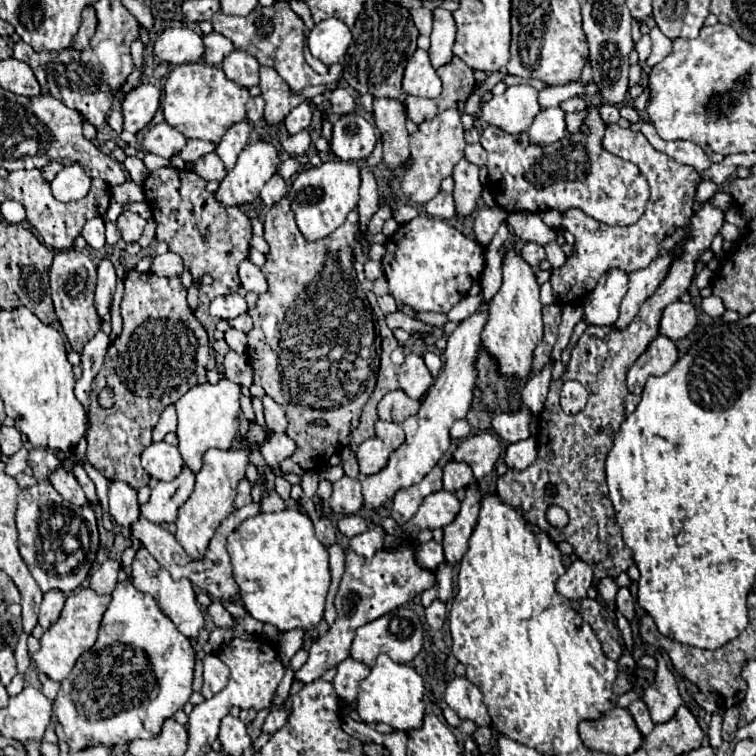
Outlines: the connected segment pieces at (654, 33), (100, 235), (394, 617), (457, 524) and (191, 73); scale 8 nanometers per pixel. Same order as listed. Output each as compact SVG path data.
M654 27L650 31L650 37L652 37L652 53L650 53L650 57L648 57L646 63L650 67L654 67L656 63L660 63L672 51L672 39L668 39L658 27Z
M94 217L94 219L88 219L86 225L84 225L84 231L82 231L82 237L86 239L86 243L94 249L102 249L106 245L106 239L104 239L104 221L102 217Z
M398 607L374 621L362 625L356 631L356 637L350 647L350 657L368 667L374 667L376 657L380 653L386 653L396 663L410 663L416 657L416 653L420 651L420 647L422 647L422 623L420 623L418 615L406 607Z
M474 483L466 489L466 499L462 501L462 509L456 515L456 519L444 527L444 561L446 563L458 563L464 553L468 551L468 539L472 535L472 527L476 525L478 511L480 511L480 497L482 491Z
M204 61L176 65L164 79L164 117L166 123L178 129L184 137L194 137L220 143L222 135L234 125L246 119L246 103L250 101L248 89L226 79L220 65Z

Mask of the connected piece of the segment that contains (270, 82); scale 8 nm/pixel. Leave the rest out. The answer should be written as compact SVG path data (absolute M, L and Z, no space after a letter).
M260 67L260 89L266 101L264 119L268 125L278 125L296 105L328 91L326 85L318 85L304 89L300 95L292 95L292 91L288 91L288 85L280 79L276 71L272 71L272 67Z

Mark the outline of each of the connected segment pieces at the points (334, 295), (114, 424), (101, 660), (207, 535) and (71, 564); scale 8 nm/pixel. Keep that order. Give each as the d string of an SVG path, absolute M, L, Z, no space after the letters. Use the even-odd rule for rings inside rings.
M282 197L276 205L270 207L270 211L268 211L268 215L266 215L266 221L264 221L264 239L266 239L268 245L270 245L270 253L266 255L266 265L262 267L262 271L264 271L264 275L266 275L270 287L268 287L268 291L266 291L264 295L258 297L256 307L248 311L248 313L252 315L252 319L254 319L254 329L248 333L248 359L250 359L252 369L254 369L254 383L262 385L264 391L266 391L266 395L270 395L276 403L280 403L280 405L286 409L286 417L288 417L288 421L290 421L286 435L288 435L288 437L296 443L296 447L298 447L296 453L292 455L292 459L294 459L302 469L306 469L306 471L320 471L320 469L324 469L324 467L328 465L328 459L330 459L334 453L338 453L342 447L346 447L346 445L350 443L350 433L356 429L358 419L360 419L360 413L362 413L362 407L364 407L366 401L370 399L370 395L372 395L372 391L374 391L374 385L376 385L376 369L374 369L374 365L378 363L378 361L376 361L378 355L376 355L376 351L374 351L374 341L376 341L376 333L374 333L374 313L372 313L372 307L370 307L370 303L368 303L368 299L366 299L366 293L364 293L362 287L360 287L360 281L356 279L356 271L354 271L352 243L354 243L356 237L358 237L356 233L358 233L358 211L354 209L354 211L348 213L344 225L340 225L340 227L338 227L336 231L332 231L328 237L324 237L324 239L320 239L320 241L316 241L316 243L308 243L308 241L300 235L296 223L294 223L294 219L292 219L290 203L288 203L286 197ZM328 355L338 355L338 361L330 361ZM312 419L326 419L328 425L326 425L326 427L310 427L308 421L312 421Z
M136 269L128 271L124 277L124 299L122 299L122 333L110 343L106 361L92 381L90 393L90 431L88 431L88 461L94 465L108 481L124 481L132 489L148 485L150 475L140 465L142 451L152 443L152 429L158 423L164 407L176 403L184 391L192 389L196 383L206 381L206 363L210 359L208 335L198 323L194 313L186 303L186 289L180 283L180 277L168 279L154 273L138 273ZM102 389L112 389L114 405L104 409L98 403L98 393Z
M130 579L116 585L112 601L102 617L96 643L80 655L72 673L62 681L54 699L54 715L64 729L66 743L72 751L82 751L92 745L128 745L134 739L154 739L160 735L162 723L182 709L192 695L194 679L194 649L186 635L160 609L158 601L138 591Z
M210 449L204 455L204 465L196 473L196 487L190 499L178 509L176 519L176 541L184 547L190 559L200 559L222 519L232 513L232 503L236 497L236 485L246 477L246 467L250 463L250 449Z
M40 481L34 487L22 489L22 493L18 495L16 525L18 525L20 555L44 593L50 591L52 587L64 593L72 593L76 587L80 587L98 551L98 527L90 503L86 503L84 507L76 507L70 501L62 499L62 495L48 481ZM72 531L74 531L74 553L70 555L66 549L68 545L64 541L68 541L66 537Z

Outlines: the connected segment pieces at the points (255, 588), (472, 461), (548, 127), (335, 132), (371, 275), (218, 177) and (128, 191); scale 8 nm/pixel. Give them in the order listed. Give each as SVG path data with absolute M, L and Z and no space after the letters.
M296 509L258 513L228 535L226 547L232 559L234 579L240 585L240 601L254 619L272 623L282 633L294 627L310 631L320 623L330 587L330 569L328 551L316 539L308 515Z
M480 433L480 435L472 435L464 439L456 447L452 461L462 461L470 465L474 479L480 481L484 475L488 475L494 469L494 463L498 457L500 457L498 439L490 433Z
M560 107L552 109L542 109L536 117L534 123L528 129L528 139L534 145L550 145L566 135L566 121L564 121L564 111Z
M356 113L340 115L332 125L330 147L340 161L360 161L370 157L376 145L374 127Z
M366 261L366 265L364 265L364 273L366 273L366 279L368 281L376 281L378 277L382 277L384 271L382 269L382 263L380 261Z
M206 153L194 163L194 171L204 181L222 181L226 175L224 163L220 163L220 157L216 153Z
M126 181L122 185L116 185L112 189L112 201L116 203L134 203L134 201L144 201L144 189L136 185L134 181Z

